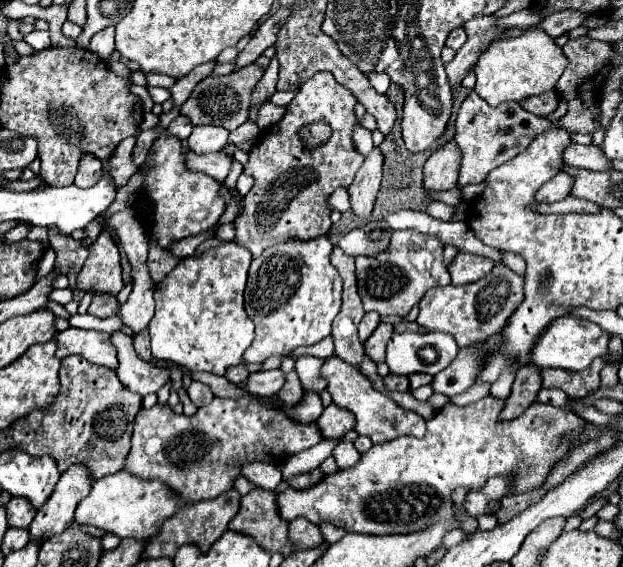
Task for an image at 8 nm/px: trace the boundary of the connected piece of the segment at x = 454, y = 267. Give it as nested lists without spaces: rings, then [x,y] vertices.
[[[458,252],[456,258],[450,262],[448,272],[450,272],[451,284],[455,286],[472,283],[480,280],[494,268],[494,262],[486,256],[476,256],[470,252]]]

